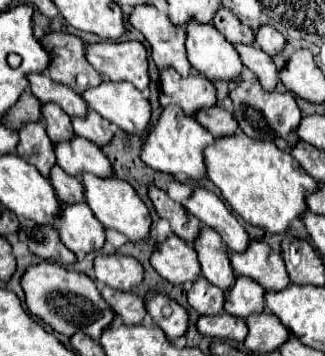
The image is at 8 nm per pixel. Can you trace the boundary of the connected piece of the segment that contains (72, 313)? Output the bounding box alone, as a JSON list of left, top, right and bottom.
[20,262,116,340]

